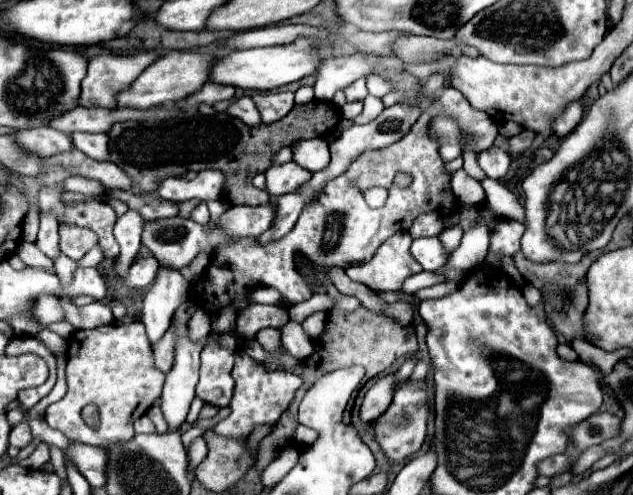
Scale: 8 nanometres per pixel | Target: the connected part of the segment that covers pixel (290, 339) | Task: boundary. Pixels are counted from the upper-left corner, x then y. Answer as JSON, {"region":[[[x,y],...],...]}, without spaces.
{"region":[[[288,321],[280,331],[282,331],[280,349],[284,353],[294,357],[296,361],[304,361],[304,359],[308,359],[308,355],[312,355],[314,339],[304,331],[304,327],[300,323]]]}

